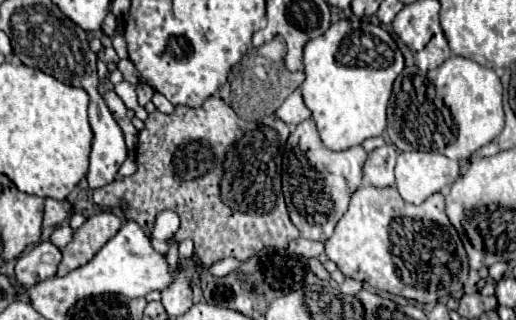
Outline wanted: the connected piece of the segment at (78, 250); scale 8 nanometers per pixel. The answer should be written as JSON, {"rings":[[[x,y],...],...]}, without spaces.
{"rings":[[[100,211],[90,215],[84,221],[84,225],[74,231],[72,241],[64,247],[62,261],[58,265],[56,275],[64,277],[76,267],[82,267],[84,263],[88,263],[96,255],[96,251],[100,251],[100,247],[104,247],[104,243],[108,243],[108,239],[116,235],[120,225],[122,221],[114,213]]]}

